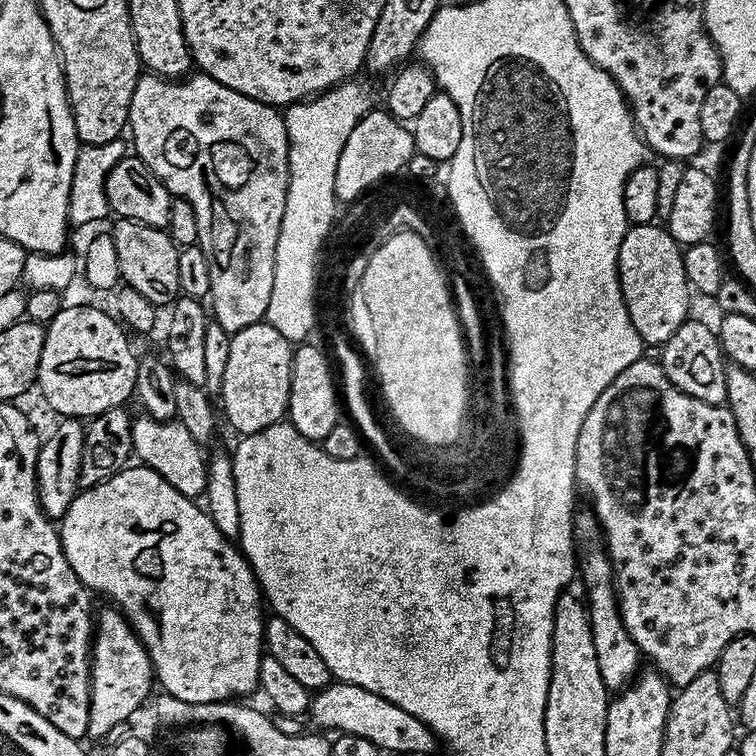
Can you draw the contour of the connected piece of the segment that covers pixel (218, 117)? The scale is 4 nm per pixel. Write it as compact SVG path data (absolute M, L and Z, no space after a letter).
M155 74L141 75L134 86L134 94L130 98L127 131L132 132L132 144L135 155L140 157L150 171L172 193L173 197L183 198L194 206L194 218L198 218L198 246L206 254L210 262L210 312L215 323L222 326L229 334L246 330L246 326L261 323L268 315L270 306L270 290L274 290L274 262L276 261L276 247L278 234L282 226L282 214L286 210L286 190L288 189L288 135L284 125L283 115L273 105L263 104L246 94L238 94L238 90L230 90L230 86L222 86L214 78L203 74L192 74L187 78L165 78Z

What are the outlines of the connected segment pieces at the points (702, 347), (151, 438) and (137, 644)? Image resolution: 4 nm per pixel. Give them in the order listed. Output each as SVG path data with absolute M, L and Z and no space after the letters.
M689 318L685 320L674 334L659 349L658 363L664 367L666 378L682 390L682 394L690 394L690 398L698 398L707 404L724 404L726 394L726 357L720 350L720 338L708 324Z
M149 416L137 417L132 423L132 448L135 457L143 465L155 470L164 480L170 482L172 486L183 496L197 499L201 497L205 490L207 472L207 461L205 456L202 456L204 452L203 447L194 442L194 438L187 432L186 426L177 420L156 420Z
M107 606L99 609L94 620L92 638L92 693L90 694L90 722L87 739L100 740L108 735L112 728L128 720L144 704L154 688L154 669L152 657L144 648L136 631L128 622L128 617L119 607Z

